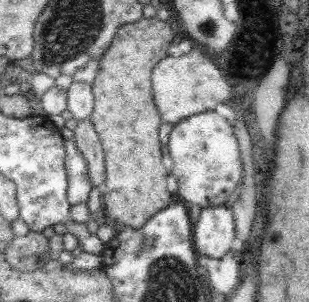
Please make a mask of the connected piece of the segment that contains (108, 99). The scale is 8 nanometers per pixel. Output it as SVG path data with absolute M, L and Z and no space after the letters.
M156 16L141 17L138 21L121 26L115 32L111 46L99 59L99 72L92 83L94 107L90 119L101 139L104 150L105 182L101 196L102 213L110 221L121 222L123 226L136 232L154 214L169 205L173 194L167 189L168 171L163 165L161 142L159 142L159 126L161 115L157 111L152 92L152 70L163 58L173 42L173 30L167 21Z

